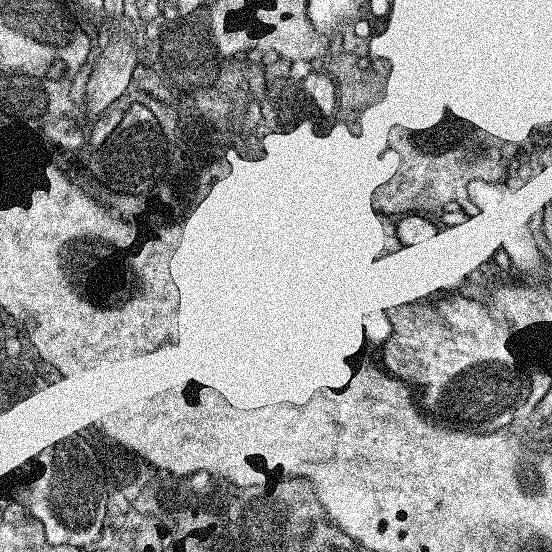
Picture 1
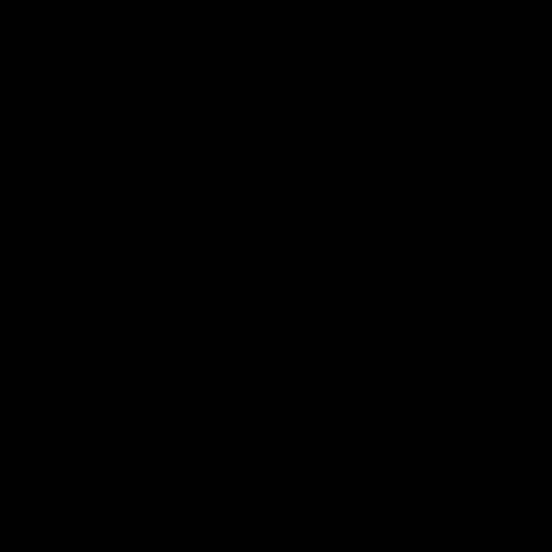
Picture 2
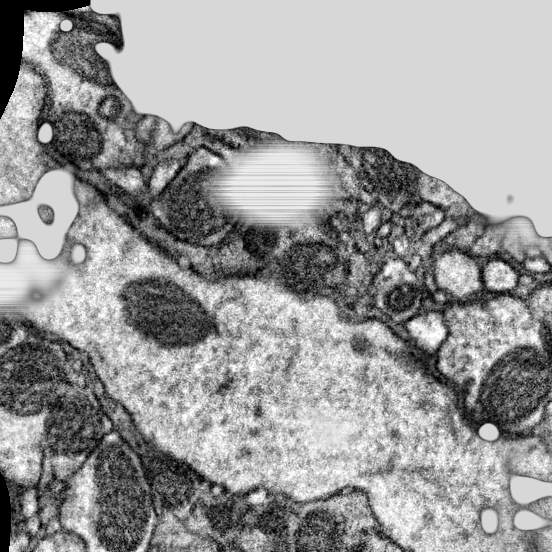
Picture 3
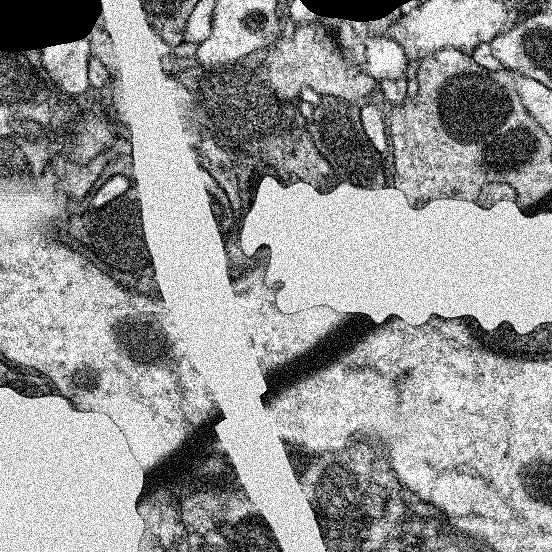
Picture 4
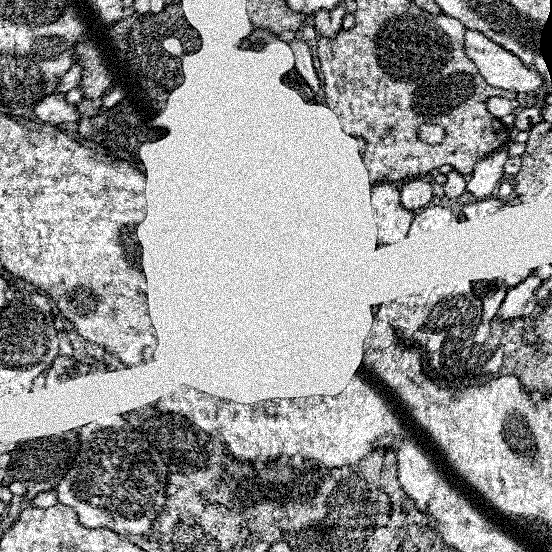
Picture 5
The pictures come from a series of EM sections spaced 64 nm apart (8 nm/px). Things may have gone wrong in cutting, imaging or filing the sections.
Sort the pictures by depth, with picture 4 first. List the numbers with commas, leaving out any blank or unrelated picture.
4, 5, 1, 3

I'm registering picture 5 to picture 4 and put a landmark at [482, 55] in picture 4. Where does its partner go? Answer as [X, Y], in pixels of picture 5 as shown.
[425, 0]

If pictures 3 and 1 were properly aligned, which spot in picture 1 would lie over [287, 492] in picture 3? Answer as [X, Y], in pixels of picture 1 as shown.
[228, 477]

